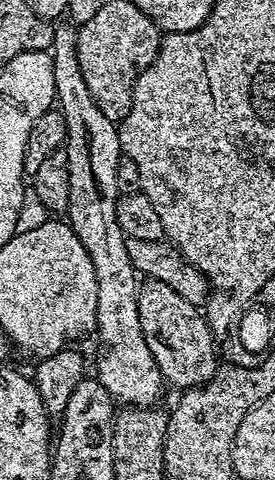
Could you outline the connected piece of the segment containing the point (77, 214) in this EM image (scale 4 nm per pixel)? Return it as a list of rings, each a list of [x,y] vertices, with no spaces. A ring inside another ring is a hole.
[[[74,27],[55,28],[53,42],[50,46],[53,62],[53,82],[55,83],[55,99],[57,110],[65,118],[67,139],[65,151],[69,166],[69,206],[65,213],[66,223],[70,224],[73,234],[81,238],[81,246],[85,246],[89,259],[93,262],[93,270],[97,270],[97,322],[95,332],[103,343],[103,353],[99,356],[99,372],[97,379],[109,390],[111,399],[123,406],[150,408],[158,405],[159,395],[165,389],[165,381],[157,362],[150,352],[149,346],[141,330],[141,318],[137,314],[137,298],[139,296],[140,277],[129,262],[127,237],[123,235],[117,222],[117,206],[115,203],[121,195],[117,186],[117,162],[121,155],[119,147],[119,129],[116,121],[105,118],[101,114],[101,106],[93,102],[93,94],[89,94],[89,86],[85,86],[85,78],[81,75],[81,64],[77,62],[77,32]]]

